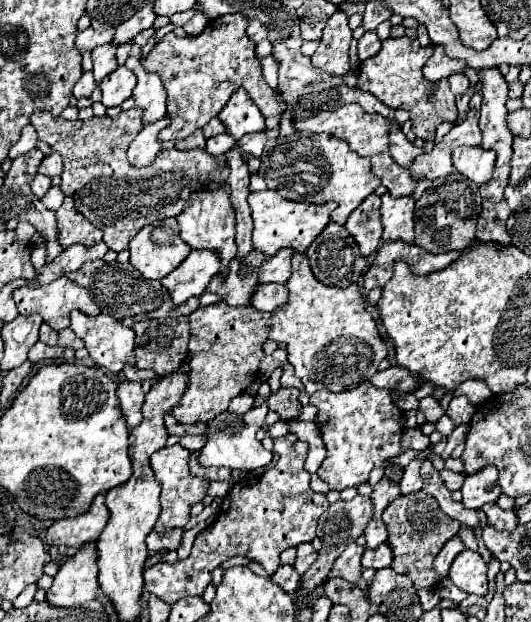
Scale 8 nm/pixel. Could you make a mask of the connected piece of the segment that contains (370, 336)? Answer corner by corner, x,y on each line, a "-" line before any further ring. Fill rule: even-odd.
296,252
286,288
290,290
290,300
280,312
272,314
268,338
286,342
288,360
302,380
306,394
310,396
322,388
342,392
368,382
378,372
378,364
388,356
388,346
378,334
376,320
366,310
358,284
348,286
348,290
320,284
308,268
308,258

